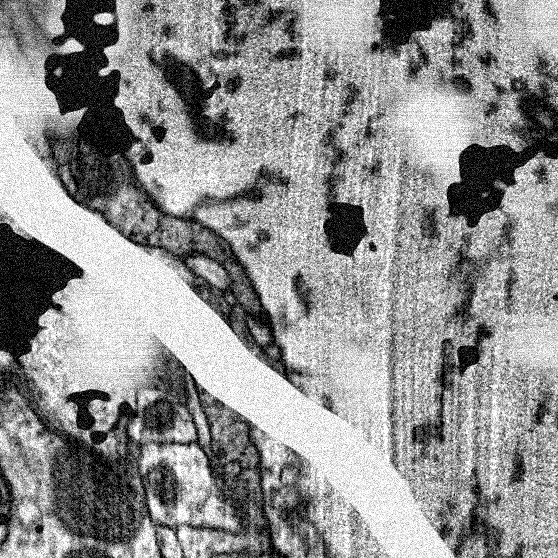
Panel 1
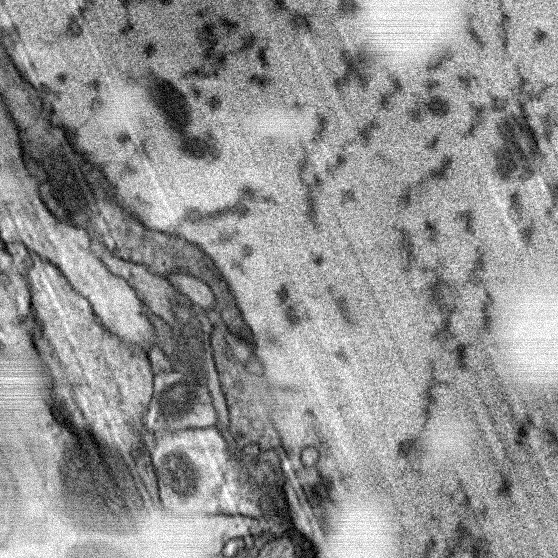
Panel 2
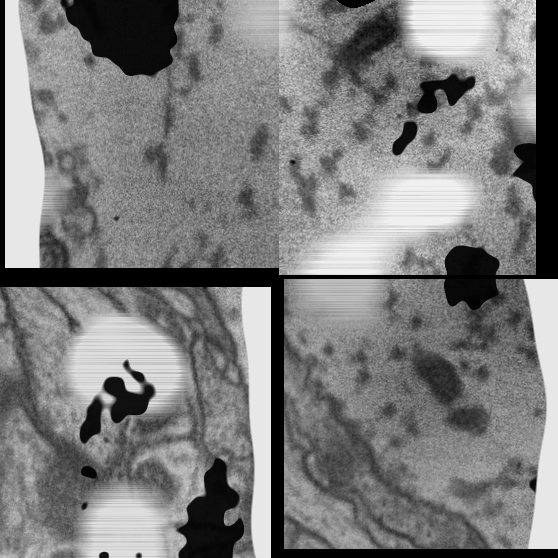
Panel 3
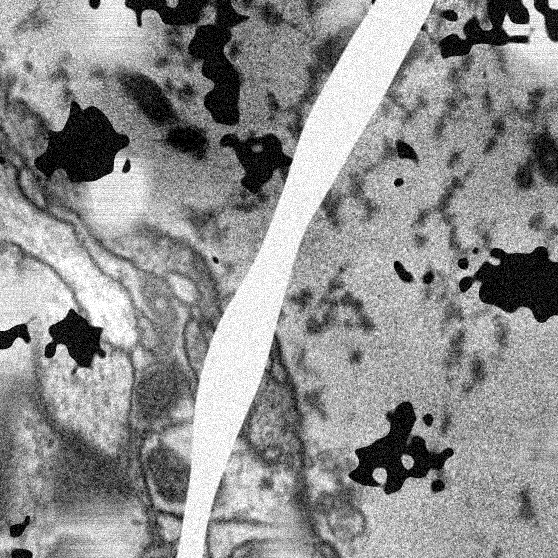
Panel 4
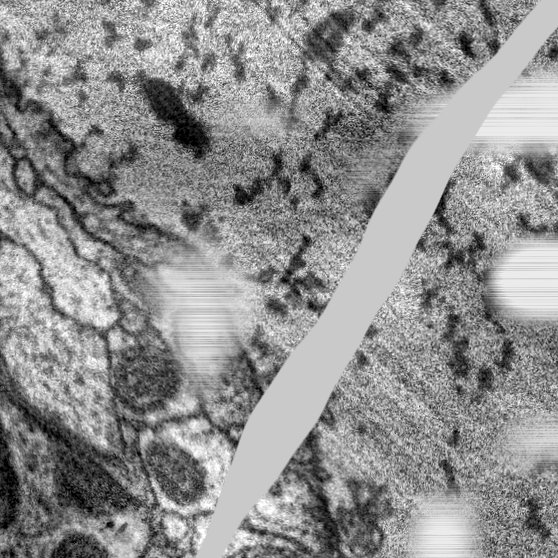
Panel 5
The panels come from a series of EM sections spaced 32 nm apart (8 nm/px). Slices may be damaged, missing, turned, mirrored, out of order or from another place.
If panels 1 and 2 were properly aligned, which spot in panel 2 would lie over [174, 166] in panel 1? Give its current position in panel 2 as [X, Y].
[158, 181]

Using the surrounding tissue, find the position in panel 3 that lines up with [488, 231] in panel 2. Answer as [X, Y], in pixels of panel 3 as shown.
[485, 225]

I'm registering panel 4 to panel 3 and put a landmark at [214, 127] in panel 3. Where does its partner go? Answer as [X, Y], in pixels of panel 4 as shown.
[496, 425]

